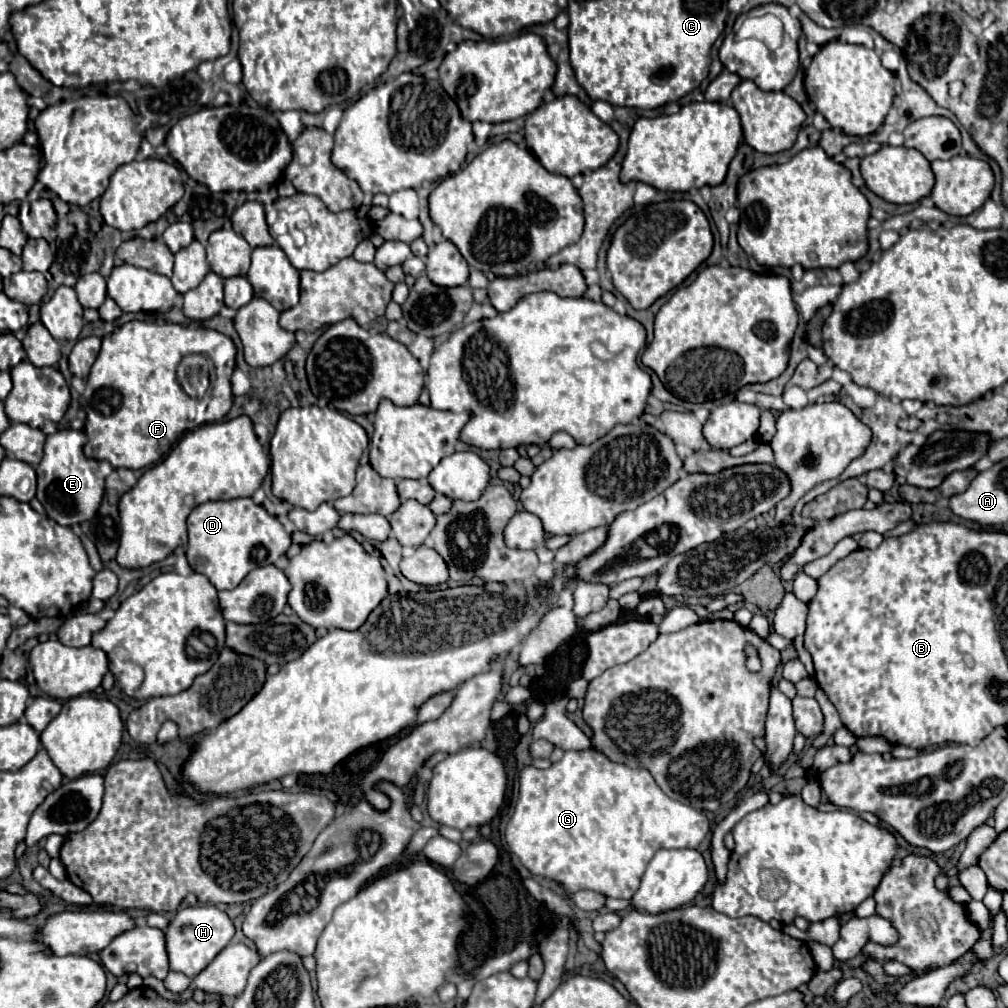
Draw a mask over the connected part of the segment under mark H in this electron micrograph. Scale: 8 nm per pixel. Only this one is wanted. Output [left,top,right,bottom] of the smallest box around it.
[163,907,235,979]

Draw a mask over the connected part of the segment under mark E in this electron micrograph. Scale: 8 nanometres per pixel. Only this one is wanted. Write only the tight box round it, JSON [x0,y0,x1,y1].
[37,429,103,525]

